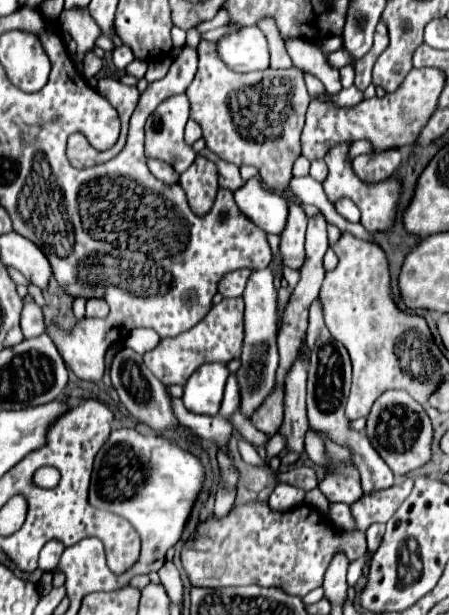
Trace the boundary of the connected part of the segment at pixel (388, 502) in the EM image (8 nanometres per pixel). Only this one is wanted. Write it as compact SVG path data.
M403 479L389 489L363 495L359 501L355 501L355 505L351 505L351 515L355 517L357 529L367 531L367 527L373 523L387 523L391 515L397 511L397 507L407 499L411 489L413 481Z

